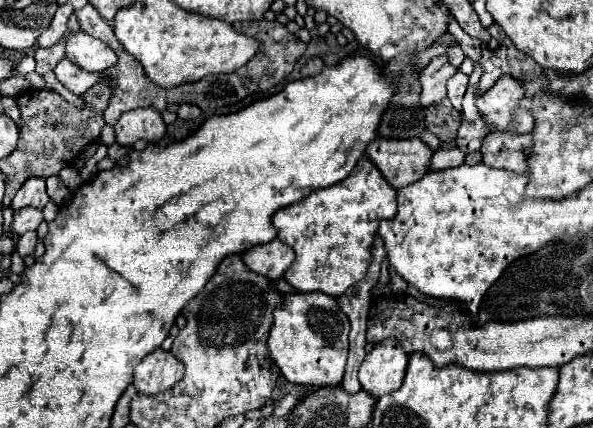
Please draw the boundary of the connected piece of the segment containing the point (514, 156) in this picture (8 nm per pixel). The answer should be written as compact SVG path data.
M491 132L481 146L483 164L491 168L505 168L511 172L525 172L527 158L533 150L533 134Z

